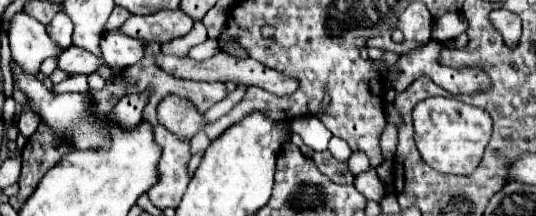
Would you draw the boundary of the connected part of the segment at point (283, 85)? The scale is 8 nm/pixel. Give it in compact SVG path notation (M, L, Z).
M218 53L206 61L194 61L190 57L172 57L172 55L158 55L156 63L166 71L166 73L172 73L180 79L194 79L194 81L220 81L220 83L226 83L226 81L232 81L234 85L258 85L274 95L288 95L288 93L294 93L298 83L296 79L290 79L282 73L276 73L274 69L268 69L264 65L260 65L258 61L246 57L246 59L240 59L240 57L234 57L230 53Z

